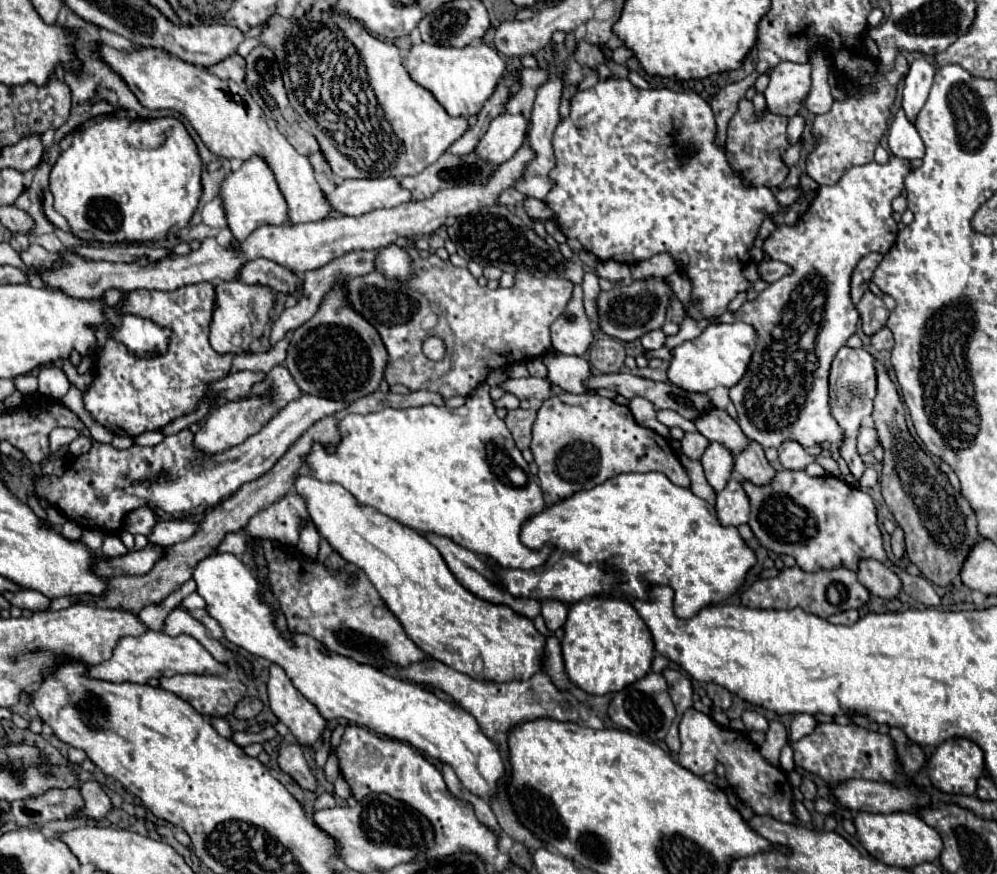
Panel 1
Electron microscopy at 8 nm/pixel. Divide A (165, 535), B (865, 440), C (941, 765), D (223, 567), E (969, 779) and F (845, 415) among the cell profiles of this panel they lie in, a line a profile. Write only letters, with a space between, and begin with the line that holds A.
A
B
C E
D
F

